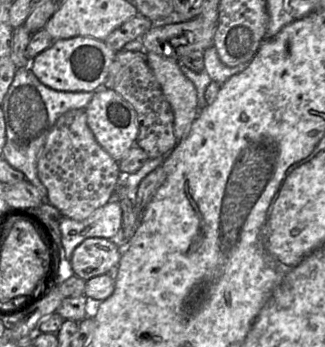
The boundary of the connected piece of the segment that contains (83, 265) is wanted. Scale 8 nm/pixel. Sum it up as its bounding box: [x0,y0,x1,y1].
[69,237,127,279]

